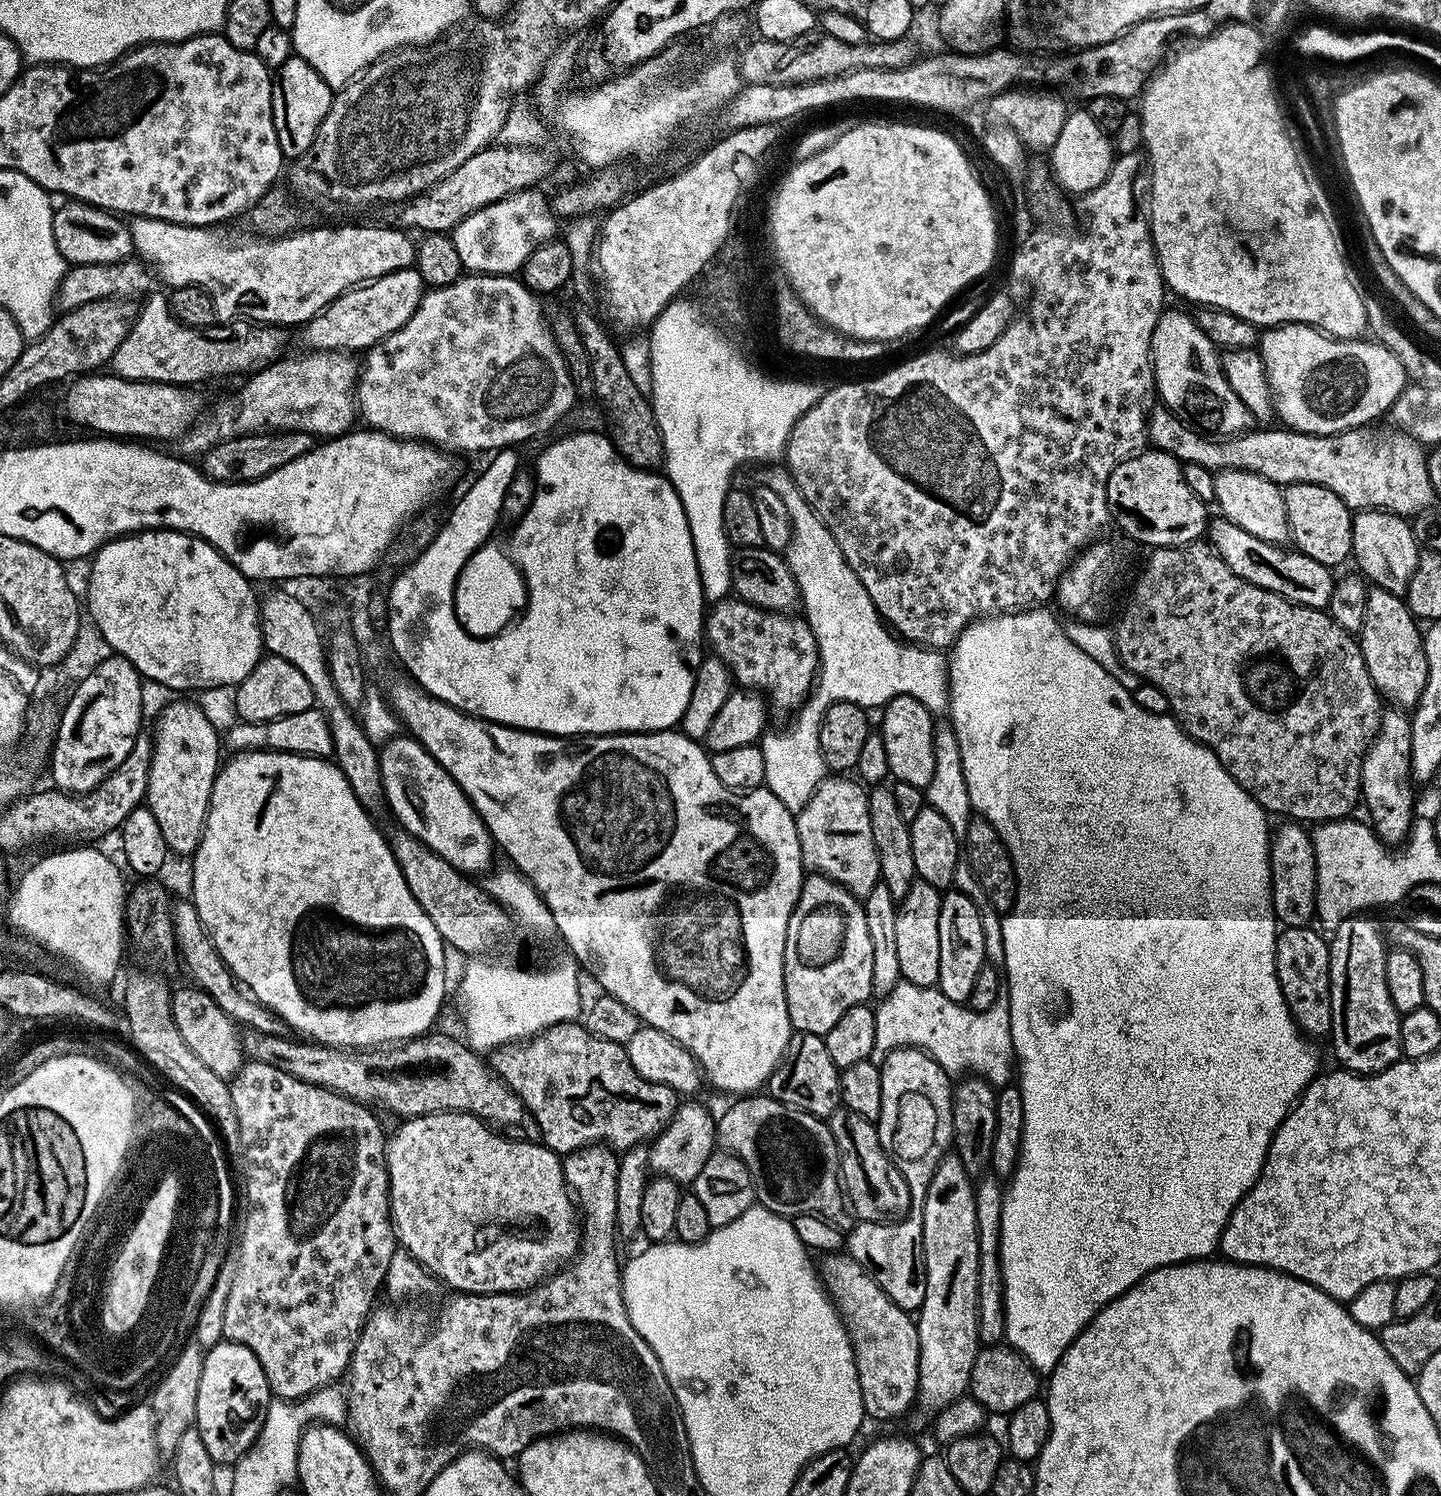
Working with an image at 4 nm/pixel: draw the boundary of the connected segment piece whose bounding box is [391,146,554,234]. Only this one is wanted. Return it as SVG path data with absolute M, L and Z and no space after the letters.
M489 146L478 154L466 158L458 170L454 170L442 182L436 183L434 187L427 188L422 194L413 196L412 199L397 203L391 209L391 223L401 230L413 230L417 228L417 233L427 234L429 232L447 233L453 231L455 226L468 215L478 211L480 208L490 205L510 193L520 192L526 188L536 188L539 180L544 180L553 171L554 164L548 161L548 156L540 148L509 148L507 146Z

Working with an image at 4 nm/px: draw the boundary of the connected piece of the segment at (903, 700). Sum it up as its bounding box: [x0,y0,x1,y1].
[878,696,937,790]

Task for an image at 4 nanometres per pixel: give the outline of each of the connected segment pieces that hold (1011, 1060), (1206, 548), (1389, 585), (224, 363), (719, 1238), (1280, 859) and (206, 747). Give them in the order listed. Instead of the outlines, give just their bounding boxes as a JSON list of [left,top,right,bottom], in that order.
[[869,980,1016,1087],[1114,538,1382,822],[1351,508,1421,597],[110,296,284,386],[622,1206,866,1480],[1270,822,1316,928],[146,698,222,858]]

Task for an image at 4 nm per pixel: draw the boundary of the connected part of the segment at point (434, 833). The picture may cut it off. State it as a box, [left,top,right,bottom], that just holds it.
[378,734,494,874]

